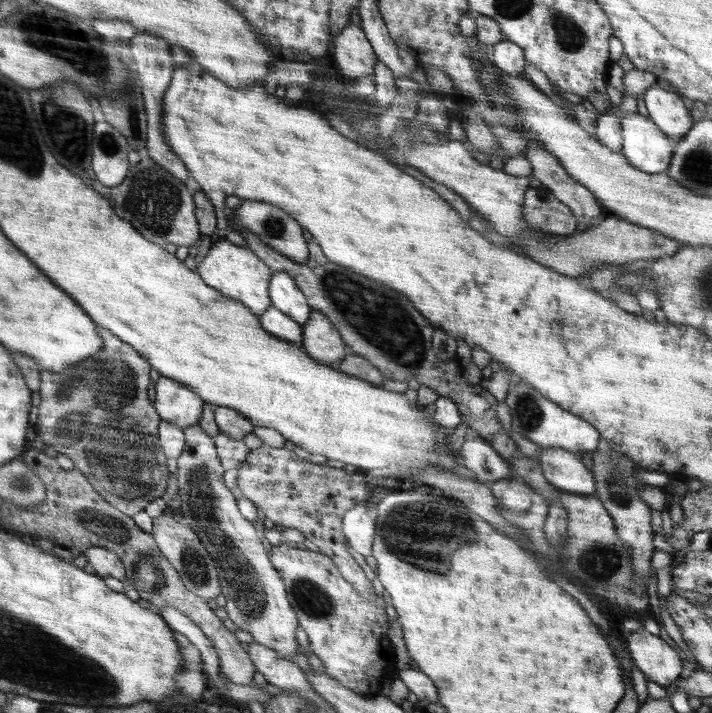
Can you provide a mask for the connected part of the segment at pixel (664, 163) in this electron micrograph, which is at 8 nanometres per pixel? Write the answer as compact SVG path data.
M628 113L621 118L621 153L641 171L666 172L674 152L674 141L656 126L650 117Z

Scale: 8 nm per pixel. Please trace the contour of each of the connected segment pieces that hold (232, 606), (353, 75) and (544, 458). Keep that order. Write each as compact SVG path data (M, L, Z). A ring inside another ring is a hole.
M201 426L185 428L185 448L178 460L176 477L178 480L178 495L182 506L179 508L183 521L200 537L205 549L214 561L220 581L220 594L225 598L225 610L228 618L238 626L240 631L249 632L255 643L271 648L282 658L292 661L292 656L298 654L298 641L296 641L296 628L299 620L289 603L286 587L280 579L280 574L272 566L267 550L260 541L258 523L246 520L238 511L237 492L228 489L223 481L225 469L221 466L220 459L214 446L213 438L205 433Z
M348 24L331 42L331 55L341 75L352 80L375 73L377 54L360 25Z
M540 448L538 455L544 478L555 489L576 495L596 494L596 485L588 461L562 448Z

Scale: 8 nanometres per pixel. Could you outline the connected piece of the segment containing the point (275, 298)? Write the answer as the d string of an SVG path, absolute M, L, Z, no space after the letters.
M287 272L271 274L269 295L274 308L281 310L301 325L308 322L312 311L310 305L304 293L296 286L295 280Z

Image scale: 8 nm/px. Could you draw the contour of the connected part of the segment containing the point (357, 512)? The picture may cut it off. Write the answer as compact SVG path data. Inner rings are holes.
M364 502L346 512L342 517L341 529L356 552L365 557L371 554L376 523L375 518L368 516L368 508Z

